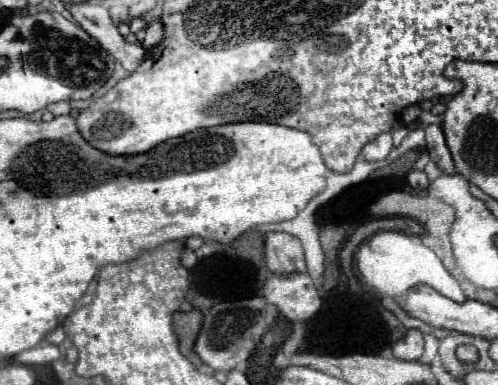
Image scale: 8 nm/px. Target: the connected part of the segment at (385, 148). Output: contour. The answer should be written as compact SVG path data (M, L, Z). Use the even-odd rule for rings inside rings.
M384 132L364 146L362 156L370 162L376 162L376 160L384 160L390 150L392 150L392 136L390 136L390 132Z

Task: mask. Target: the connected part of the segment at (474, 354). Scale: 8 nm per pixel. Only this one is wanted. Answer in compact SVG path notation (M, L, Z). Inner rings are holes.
M460 344L456 348L456 358L462 364L474 364L474 362L478 362L478 350L472 344Z

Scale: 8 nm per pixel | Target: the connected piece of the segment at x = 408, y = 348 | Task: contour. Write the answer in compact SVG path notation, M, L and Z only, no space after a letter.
M410 328L402 340L392 346L394 358L400 360L418 360L424 352L424 334L416 328Z

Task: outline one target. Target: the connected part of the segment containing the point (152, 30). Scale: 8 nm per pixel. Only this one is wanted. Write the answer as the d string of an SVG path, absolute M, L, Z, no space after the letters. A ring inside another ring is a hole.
M154 20L154 22L150 22L150 26L146 28L146 38L144 38L144 42L142 42L142 46L146 48L146 50L150 50L150 48L154 48L160 40L162 40L162 22L160 20Z

